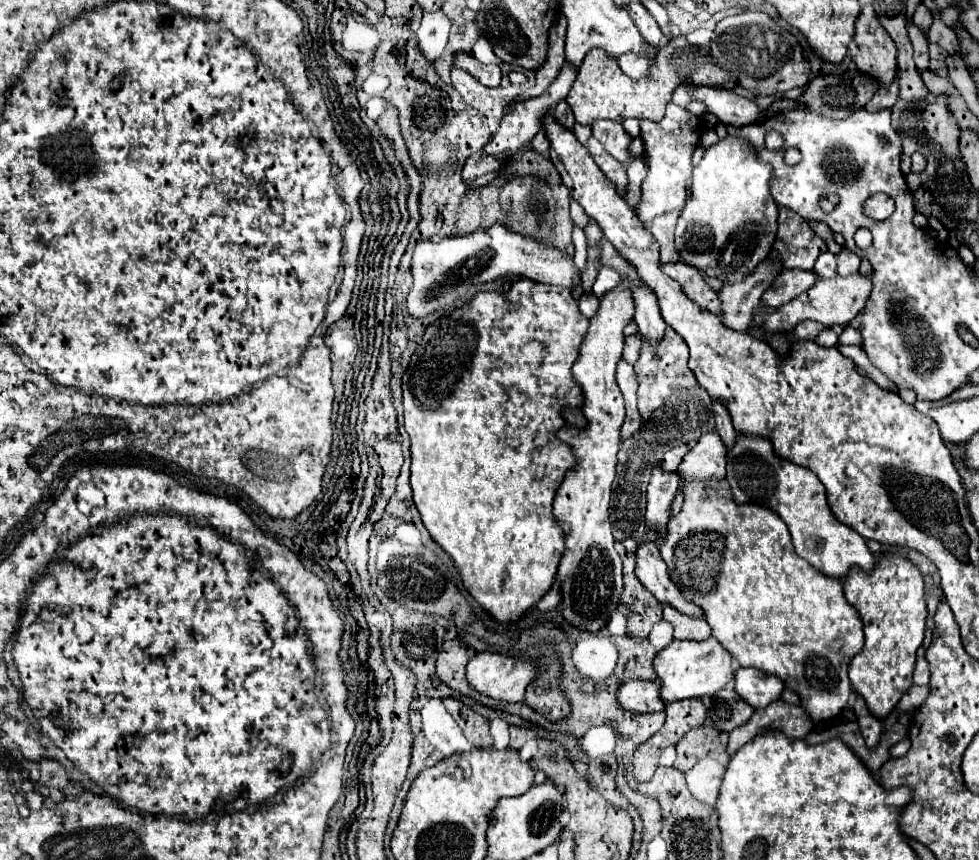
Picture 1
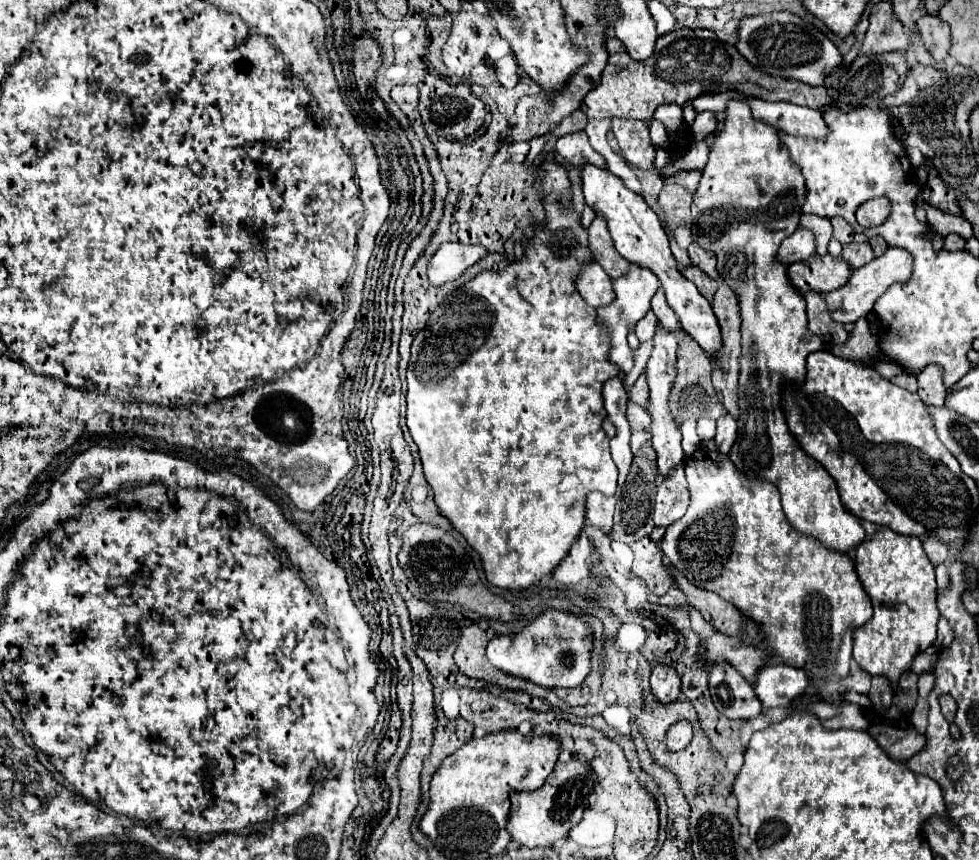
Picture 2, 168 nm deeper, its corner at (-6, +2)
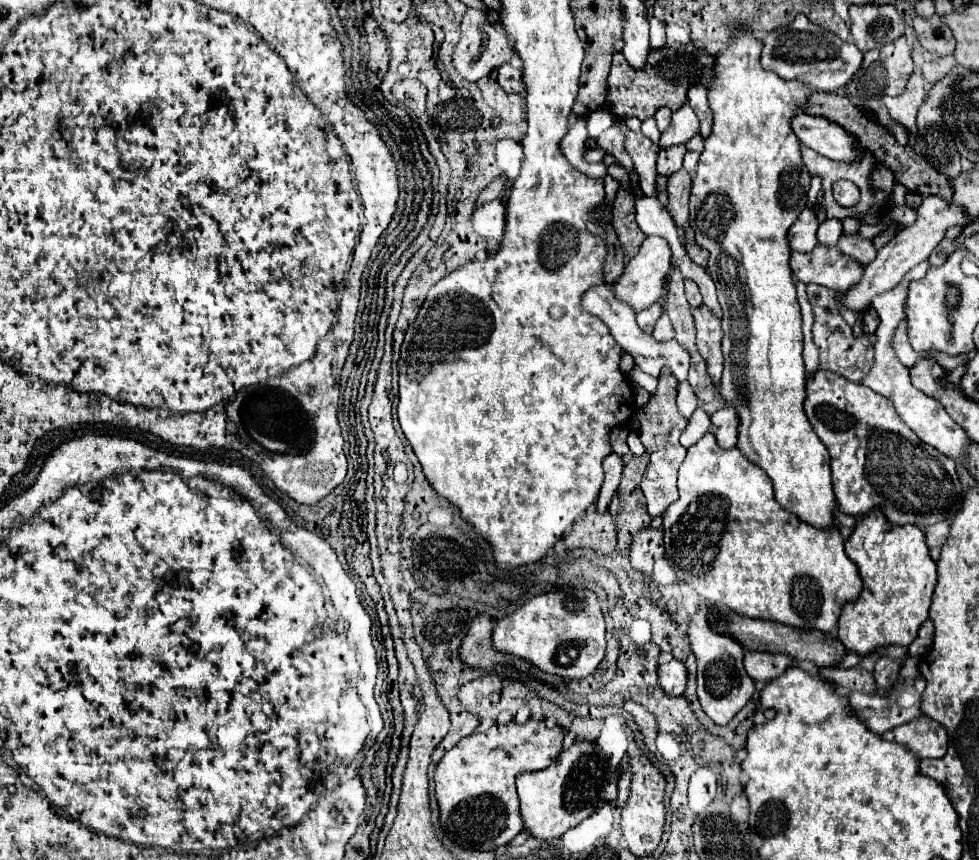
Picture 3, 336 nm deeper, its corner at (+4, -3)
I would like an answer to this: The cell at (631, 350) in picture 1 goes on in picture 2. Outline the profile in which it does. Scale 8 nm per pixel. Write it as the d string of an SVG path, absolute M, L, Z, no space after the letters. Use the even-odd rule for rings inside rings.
M648 311L648 313L636 323L636 337L640 339L640 343L652 339L654 329L656 329L656 323L658 323L658 319L656 319L656 315L654 315L652 311Z

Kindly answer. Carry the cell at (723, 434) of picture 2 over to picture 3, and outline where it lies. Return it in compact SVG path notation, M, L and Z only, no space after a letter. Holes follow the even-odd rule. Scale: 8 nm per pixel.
M732 406L722 408L712 414L712 434L716 436L716 440L722 448L736 446L738 424L740 424L740 418L736 416L736 410Z

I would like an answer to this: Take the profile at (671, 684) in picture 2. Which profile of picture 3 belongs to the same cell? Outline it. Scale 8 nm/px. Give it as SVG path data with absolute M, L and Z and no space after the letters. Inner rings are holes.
M670 660L668 664L660 664L658 678L660 678L660 686L664 688L666 694L680 696L688 682L688 670L680 660Z

